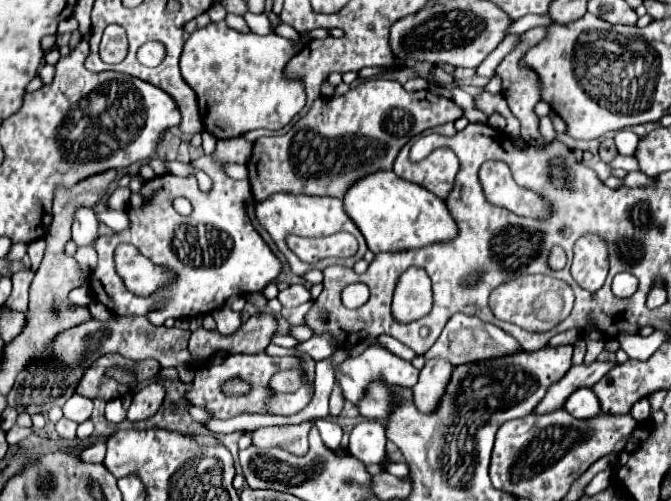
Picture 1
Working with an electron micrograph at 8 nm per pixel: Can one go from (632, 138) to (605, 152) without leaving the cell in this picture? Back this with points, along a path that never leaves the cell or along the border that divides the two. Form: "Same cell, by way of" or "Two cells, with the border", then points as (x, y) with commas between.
Two cells, with the border (612, 136), (614, 138), (616, 149), (618, 150), (619, 154)

